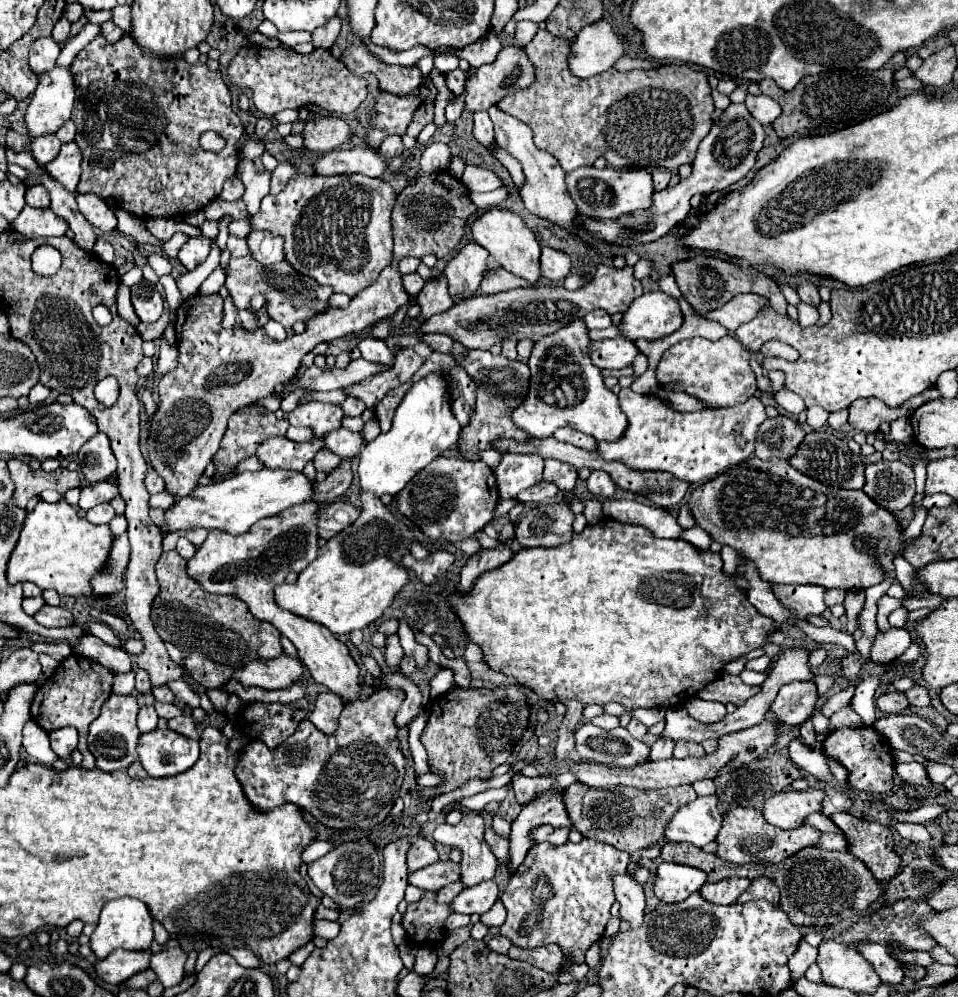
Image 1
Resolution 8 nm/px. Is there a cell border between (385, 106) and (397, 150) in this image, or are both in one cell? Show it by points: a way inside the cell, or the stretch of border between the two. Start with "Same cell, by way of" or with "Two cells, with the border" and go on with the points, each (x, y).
Two cells, with the border (378, 148), (380, 145), (382, 145), (383, 140), (387, 136), (390, 136), (391, 134), (402, 135)

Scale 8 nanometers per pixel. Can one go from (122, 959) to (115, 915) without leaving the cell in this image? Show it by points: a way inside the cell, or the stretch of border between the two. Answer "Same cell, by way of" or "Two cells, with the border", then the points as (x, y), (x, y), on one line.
Two cells, with the border (98, 959), (105, 959), (109, 954), (118, 949), (130, 951), (149, 949)

